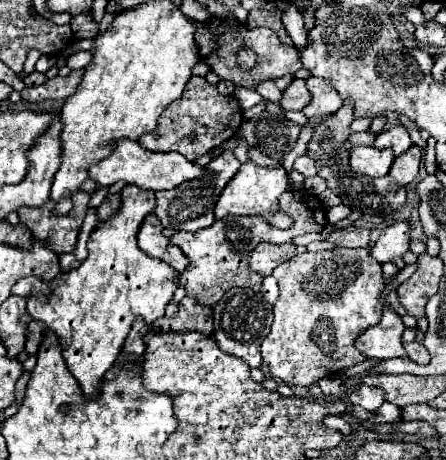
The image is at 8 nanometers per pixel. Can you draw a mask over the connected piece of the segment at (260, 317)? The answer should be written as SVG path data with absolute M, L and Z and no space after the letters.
M232 287L230 291L224 293L224 299L220 299L220 303L216 303L214 307L214 339L224 353L244 359L250 367L260 367L262 365L260 345L264 337L270 333L272 319L274 319L272 305L264 299L262 293Z

